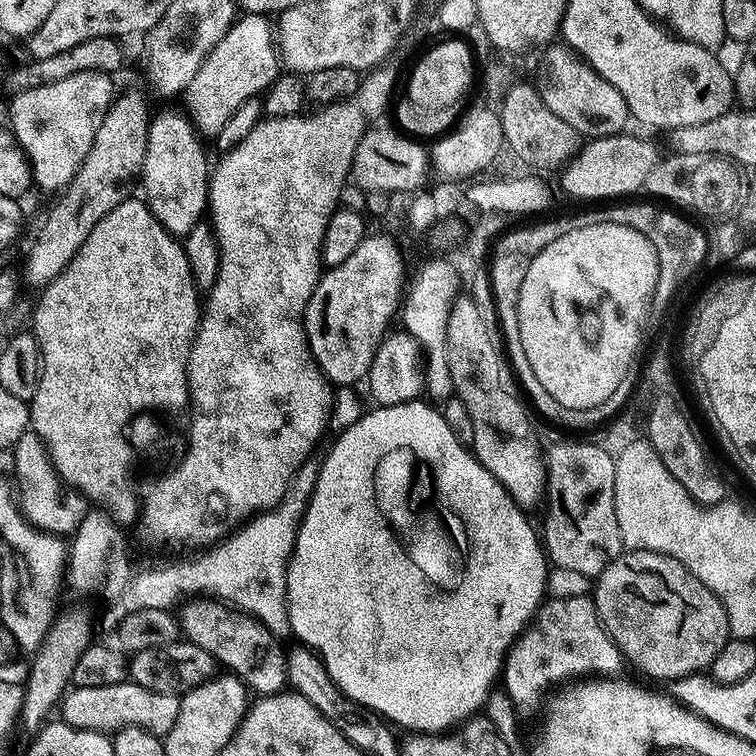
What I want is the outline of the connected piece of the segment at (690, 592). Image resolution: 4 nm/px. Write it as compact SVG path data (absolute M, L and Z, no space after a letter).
M625 551L595 577L594 599L600 625L620 648L621 657L656 680L675 682L683 676L695 676L711 669L714 658L718 658L718 650L722 650L730 638L726 610L720 599L702 586L702 582L698 582L682 562L666 554Z

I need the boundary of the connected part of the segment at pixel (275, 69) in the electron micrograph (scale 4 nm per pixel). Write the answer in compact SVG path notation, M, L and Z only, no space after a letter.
M264 14L241 15L194 74L184 98L188 102L187 115L201 137L219 136L222 126L230 122L230 114L234 114L242 102L267 92L276 77L281 75L282 60L278 55L273 25L271 28L268 20Z

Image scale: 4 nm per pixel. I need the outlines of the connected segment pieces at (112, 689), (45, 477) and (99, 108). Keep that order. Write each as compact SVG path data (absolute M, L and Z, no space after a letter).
M125 682L106 686L69 687L58 705L58 712L64 723L82 730L115 734L120 728L138 726L163 738L178 719L179 705L180 697L174 694L158 694L154 690L146 690L146 686Z
M29 430L22 434L22 438L18 438L18 442L10 450L10 467L14 473L14 484L18 489L18 499L24 516L44 532L75 533L76 526L80 524L86 511L85 497L75 488L66 486L48 456L44 439L37 432Z
M103 72L70 74L70 78L62 78L62 82L50 82L11 97L10 131L31 165L37 189L56 194L76 177L76 171L94 146L98 126L102 126L102 118L112 105L112 80L111 75Z

